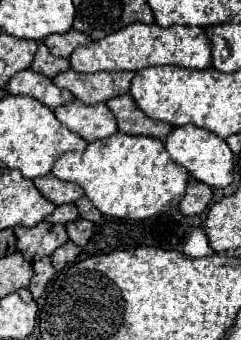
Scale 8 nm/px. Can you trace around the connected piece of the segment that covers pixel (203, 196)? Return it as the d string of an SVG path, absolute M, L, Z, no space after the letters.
M190 175L186 195L184 195L184 199L180 201L180 211L182 211L184 215L198 215L198 213L202 213L202 211L208 207L212 195L214 195L214 193L212 193L212 187L208 187L206 183L200 183L198 179L194 179L194 177Z

